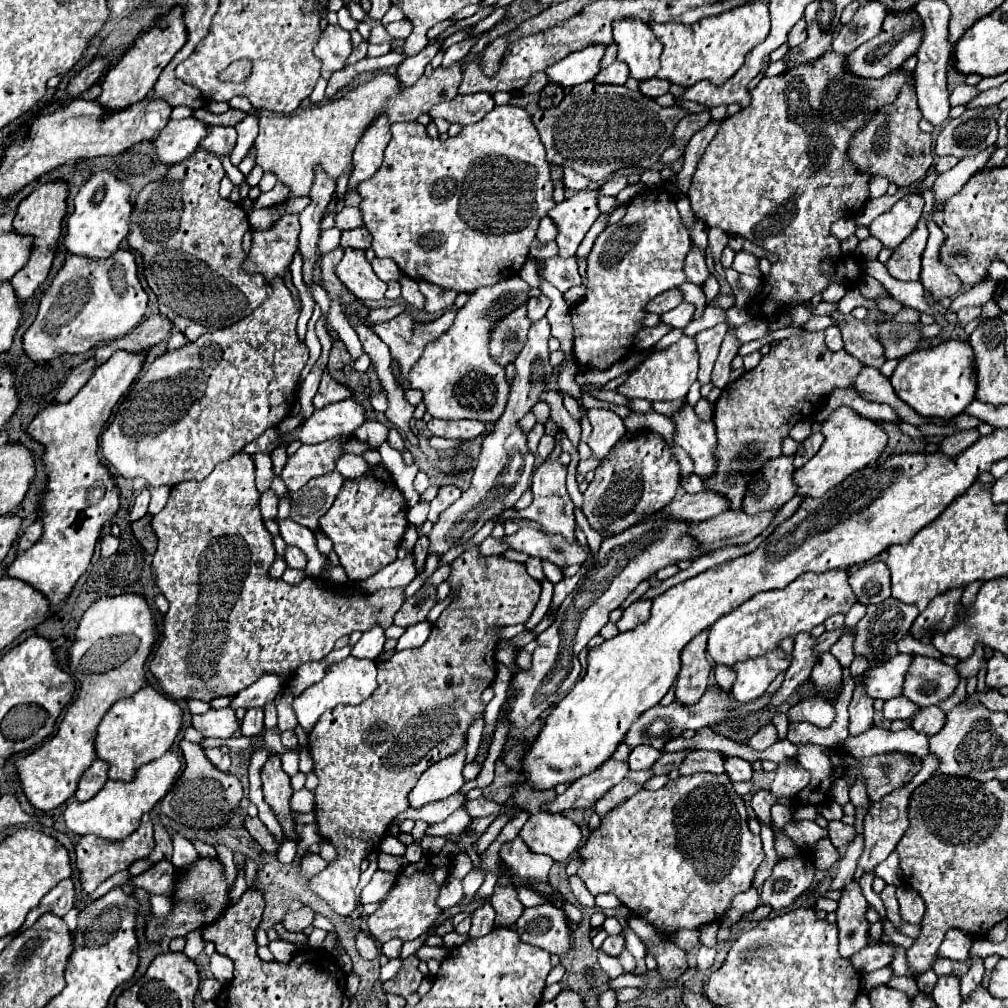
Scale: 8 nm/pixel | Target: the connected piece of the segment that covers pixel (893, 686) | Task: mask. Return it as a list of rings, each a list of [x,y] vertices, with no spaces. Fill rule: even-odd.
[[[898,654],[890,662],[884,662],[876,670],[866,672],[858,680],[864,680],[868,696],[872,698],[896,698],[904,690],[904,680],[910,670],[910,664],[914,660],[914,654]]]

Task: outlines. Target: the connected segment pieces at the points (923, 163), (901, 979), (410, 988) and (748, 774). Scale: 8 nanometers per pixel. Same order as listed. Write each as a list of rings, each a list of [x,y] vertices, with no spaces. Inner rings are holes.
[[[906,86],[892,106],[884,106],[884,110],[864,126],[864,130],[856,132],[850,146],[852,162],[856,162],[860,170],[872,176],[886,176],[898,186],[910,186],[920,180],[932,166],[932,138],[930,134],[920,132],[920,118],[922,114],[916,106],[916,94]]]
[[[894,976],[894,978],[888,982],[888,986],[890,986],[890,988],[896,988],[896,990],[902,990],[910,1000],[914,1000],[914,998],[920,994],[916,980],[910,978],[910,976]]]
[[[408,956],[404,960],[404,966],[400,968],[400,972],[396,974],[396,978],[392,978],[384,984],[384,992],[394,994],[394,996],[402,996],[402,998],[408,998],[410,994],[414,994],[418,990],[420,982],[424,980],[424,976],[418,969],[419,963],[416,956]]]
[[[728,756],[726,762],[726,774],[732,778],[732,782],[744,782],[744,780],[752,780],[752,766],[750,762],[736,758],[736,756]]]

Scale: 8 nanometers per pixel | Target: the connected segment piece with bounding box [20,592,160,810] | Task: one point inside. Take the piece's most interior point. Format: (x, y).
(115, 637)

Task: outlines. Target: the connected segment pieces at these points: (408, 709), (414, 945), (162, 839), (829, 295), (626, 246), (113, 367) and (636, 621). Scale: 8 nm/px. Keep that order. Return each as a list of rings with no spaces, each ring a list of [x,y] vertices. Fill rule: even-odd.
[[[476,548],[464,550],[454,562],[448,576],[452,588],[458,586],[458,598],[440,614],[432,624],[432,634],[422,648],[396,652],[390,660],[378,662],[378,688],[358,706],[336,706],[324,714],[308,734],[308,750],[314,760],[314,774],[320,778],[316,792],[316,822],[320,836],[324,836],[336,848],[336,860],[310,878],[310,890],[316,892],[328,906],[340,914],[350,916],[356,908],[354,890],[360,878],[360,864],[374,850],[378,850],[388,826],[394,818],[410,808],[408,794],[416,786],[420,774],[428,770],[432,762],[454,754],[466,740],[470,722],[484,712],[480,700],[482,690],[494,680],[496,674],[496,642],[498,636],[488,632],[490,626],[514,626],[528,622],[538,600],[540,582],[530,578],[526,566],[520,562],[508,562],[500,556],[484,558]]]
[[[436,928],[430,929],[430,931],[416,938],[416,940],[404,942],[404,946],[402,946],[402,954],[400,954],[400,958],[406,958],[408,954],[412,954],[412,952],[416,952],[418,948],[424,945],[424,942],[428,938],[428,936],[432,935],[433,932],[435,932],[435,929]]]
[[[162,824],[154,826],[154,838],[156,838],[156,846],[154,846],[152,854],[148,856],[150,864],[156,864],[160,860],[172,860],[172,838],[168,836],[168,832],[166,832],[166,828]]]
[[[832,284],[832,286],[828,286],[828,288],[824,290],[822,300],[824,300],[824,302],[840,302],[844,294],[846,294],[846,288],[842,288],[840,284]]]
[[[648,188],[638,194],[626,208],[626,216],[610,224],[596,238],[592,252],[588,254],[588,270],[586,270],[586,296],[574,304],[570,318],[574,328],[574,360],[590,370],[610,370],[616,362],[624,360],[630,348],[634,346],[636,334],[644,328],[642,320],[646,318],[646,304],[658,294],[678,288],[686,282],[684,260],[690,252],[690,236],[682,218],[676,210],[672,194],[662,188]]]
[[[118,350],[118,352],[114,352],[108,362],[98,366],[96,376],[92,376],[88,380],[88,384],[70,402],[46,406],[44,410],[40,410],[40,414],[28,426],[30,436],[46,446],[44,466],[48,470],[48,490],[40,498],[40,518],[44,522],[44,534],[32,548],[28,548],[26,552],[20,552],[16,556],[16,560],[8,566],[6,574],[34,586],[38,592],[48,596],[52,612],[66,598],[66,594],[72,592],[78,578],[90,566],[90,560],[92,560],[92,554],[94,554],[94,548],[96,548],[96,542],[100,538],[102,528],[114,518],[114,514],[120,508],[120,492],[118,492],[118,486],[114,482],[114,476],[110,474],[110,470],[104,464],[100,464],[98,438],[100,438],[100,432],[106,428],[114,406],[120,402],[120,398],[124,394],[130,392],[130,386],[136,382],[138,374],[146,362],[146,356],[148,356],[148,350],[140,350],[140,352]]]
[[[640,600],[640,602],[634,602],[632,606],[628,606],[624,610],[624,616],[616,624],[618,630],[620,632],[628,632],[628,630],[634,630],[636,626],[648,622],[650,608],[652,608],[652,602],[650,600]]]

